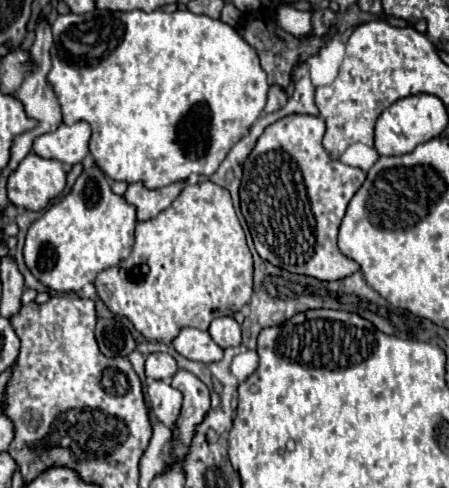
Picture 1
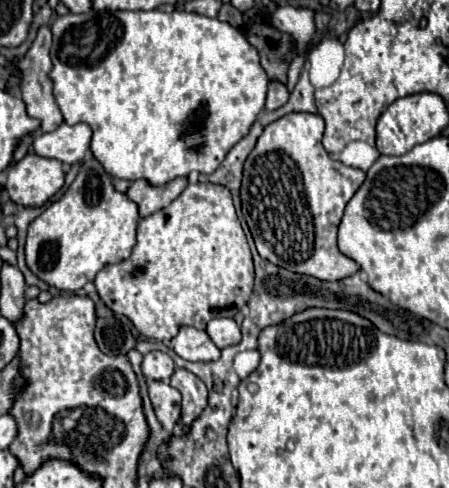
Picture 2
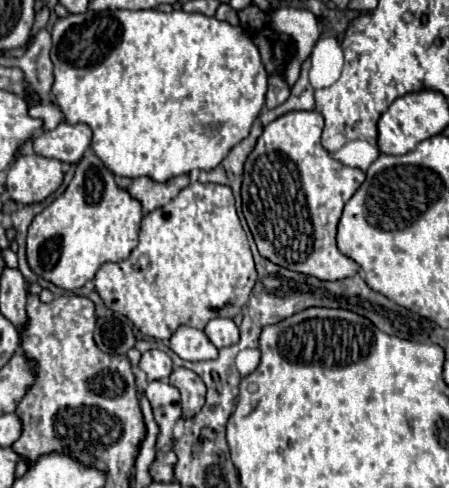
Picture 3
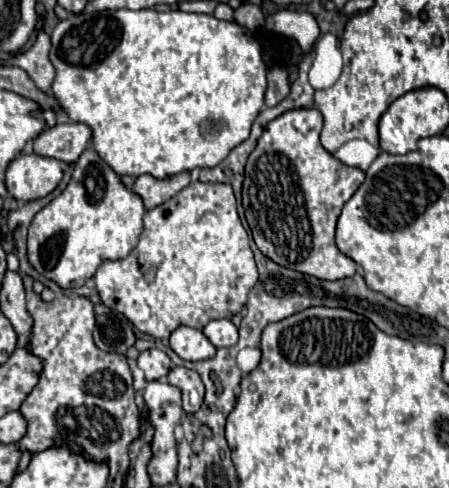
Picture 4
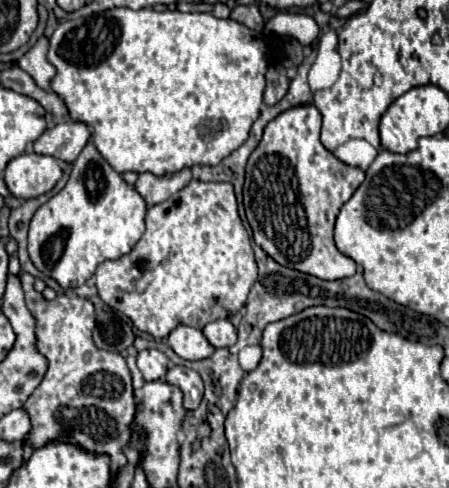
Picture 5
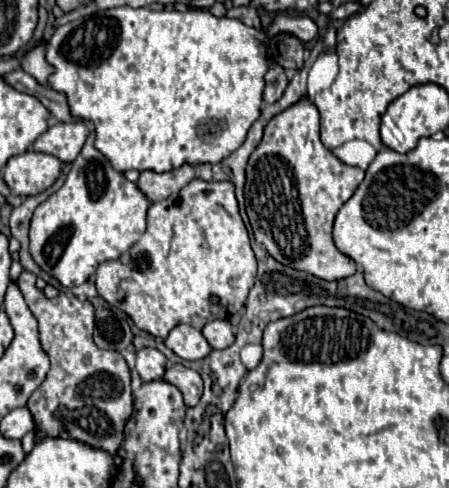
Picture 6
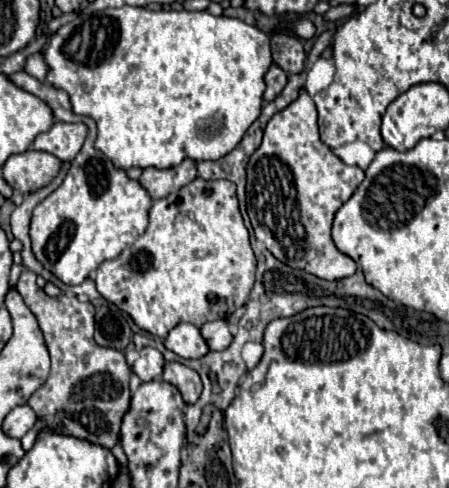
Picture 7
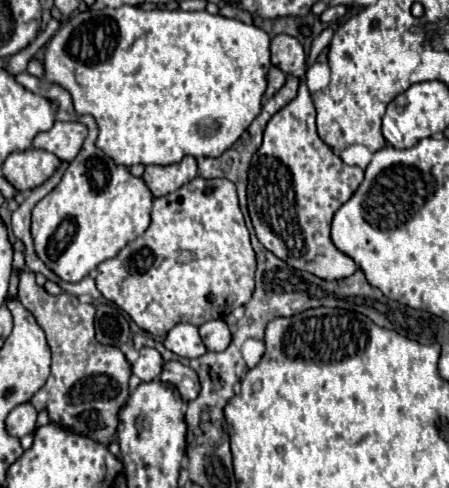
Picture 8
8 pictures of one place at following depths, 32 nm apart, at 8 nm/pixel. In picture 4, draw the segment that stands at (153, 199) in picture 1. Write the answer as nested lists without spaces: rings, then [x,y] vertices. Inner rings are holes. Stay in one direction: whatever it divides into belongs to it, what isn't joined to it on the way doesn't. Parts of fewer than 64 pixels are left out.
[[[182,172],[180,176],[172,176],[168,180],[152,180],[152,176],[138,176],[132,186],[132,192],[142,198],[146,210],[152,210],[152,208],[168,202],[188,184],[190,184],[188,172]]]

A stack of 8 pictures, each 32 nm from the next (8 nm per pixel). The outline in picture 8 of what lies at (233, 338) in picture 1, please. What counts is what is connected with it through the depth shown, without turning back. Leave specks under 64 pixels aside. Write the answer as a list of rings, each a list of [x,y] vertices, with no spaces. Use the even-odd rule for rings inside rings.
[[[210,320],[206,324],[202,324],[200,328],[200,336],[206,344],[208,350],[214,350],[214,352],[220,352],[224,348],[228,348],[232,336],[230,336],[230,328],[224,320]]]

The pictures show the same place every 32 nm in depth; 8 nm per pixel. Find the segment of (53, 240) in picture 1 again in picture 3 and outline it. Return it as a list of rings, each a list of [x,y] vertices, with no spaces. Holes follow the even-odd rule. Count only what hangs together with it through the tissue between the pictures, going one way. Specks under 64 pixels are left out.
[[[88,152],[76,168],[74,180],[62,196],[44,208],[28,228],[26,258],[30,268],[62,290],[78,290],[106,262],[126,260],[138,244],[142,208],[126,190],[120,190],[112,172]]]

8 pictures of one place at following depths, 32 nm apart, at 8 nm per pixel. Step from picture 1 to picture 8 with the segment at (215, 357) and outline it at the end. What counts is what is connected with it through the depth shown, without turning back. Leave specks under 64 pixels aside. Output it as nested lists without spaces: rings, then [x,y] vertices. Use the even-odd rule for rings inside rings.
[[[176,324],[168,332],[164,346],[182,358],[200,358],[206,352],[198,328],[192,324]]]

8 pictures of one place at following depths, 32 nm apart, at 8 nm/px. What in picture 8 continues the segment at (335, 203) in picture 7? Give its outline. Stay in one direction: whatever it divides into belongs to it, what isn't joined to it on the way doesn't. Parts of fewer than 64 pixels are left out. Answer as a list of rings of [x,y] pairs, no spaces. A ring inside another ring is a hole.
[[[278,34],[272,38],[270,54],[272,54],[272,62],[276,62],[278,68],[282,68],[286,74],[300,76],[302,84],[300,84],[298,96],[270,118],[270,122],[264,130],[264,142],[258,148],[258,152],[252,156],[252,162],[250,162],[248,212],[250,212],[252,224],[254,224],[256,236],[276,258],[284,260],[292,268],[306,270],[318,278],[324,278],[324,280],[340,280],[340,278],[352,276],[356,272],[356,262],[334,246],[334,242],[330,238],[330,224],[332,224],[336,210],[356,192],[356,188],[364,180],[364,170],[358,166],[344,164],[332,152],[332,148],[328,148],[320,140],[320,136],[316,132],[316,108],[314,108],[312,96],[310,96],[306,82],[304,82],[306,56],[304,56],[302,44],[294,36]]]

